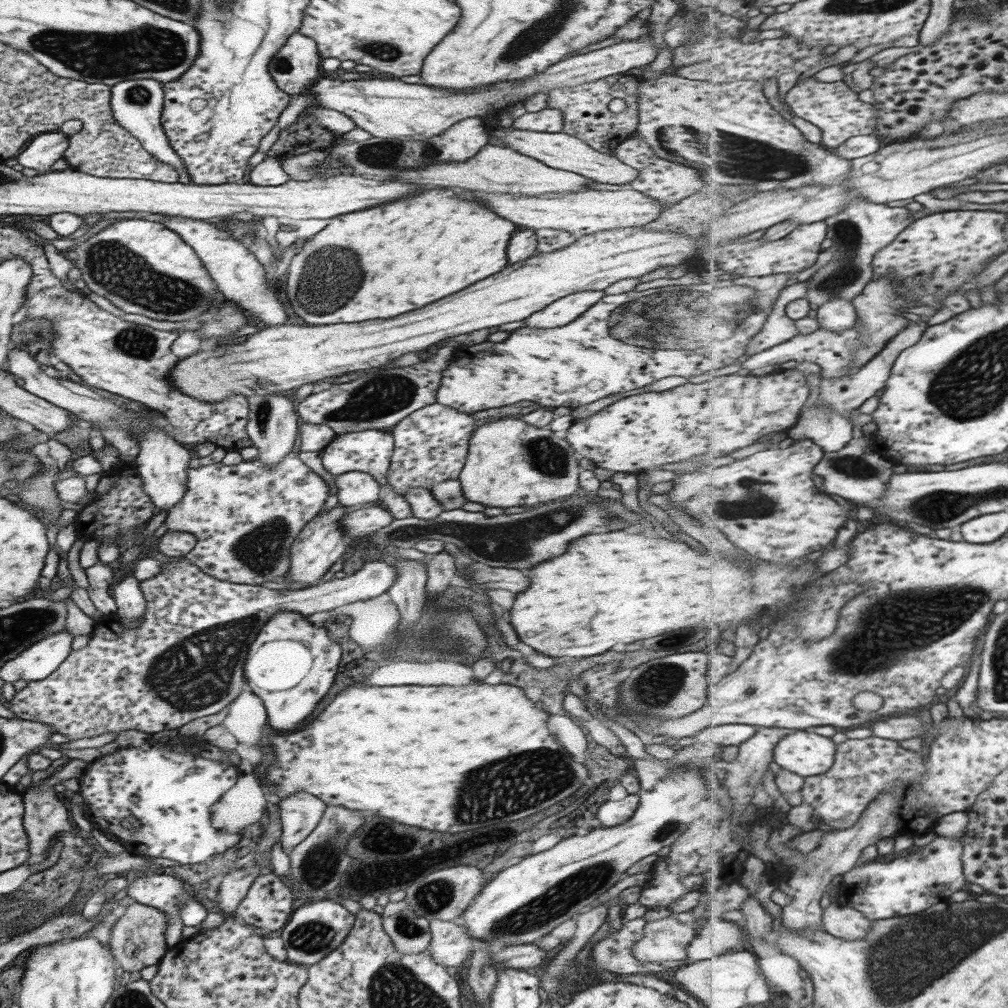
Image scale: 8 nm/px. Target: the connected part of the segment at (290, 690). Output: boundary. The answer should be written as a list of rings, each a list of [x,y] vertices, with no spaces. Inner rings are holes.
[[[277,611],[263,623],[263,626],[260,626],[257,636],[248,646],[242,666],[243,677],[247,680],[250,691],[262,700],[270,728],[285,728],[277,730],[277,733],[286,733],[299,728],[309,716],[309,712],[317,706],[317,702],[329,692],[329,686],[337,672],[337,664],[341,660],[341,648],[331,636],[327,638],[327,632],[330,634],[328,626],[323,630],[317,625],[312,625],[312,622],[302,614]]]

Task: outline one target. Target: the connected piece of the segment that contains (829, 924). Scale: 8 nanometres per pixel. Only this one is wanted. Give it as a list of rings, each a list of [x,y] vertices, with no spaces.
[[[831,904],[824,911],[824,930],[845,940],[861,940],[875,921],[850,906]]]

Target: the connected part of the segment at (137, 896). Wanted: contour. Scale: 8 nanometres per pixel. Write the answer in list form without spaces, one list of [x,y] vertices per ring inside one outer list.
[[[164,873],[143,876],[128,881],[126,894],[134,902],[156,908],[168,916],[168,928],[164,933],[167,948],[182,940],[183,925],[178,912],[183,902],[190,897],[190,890],[185,884]]]

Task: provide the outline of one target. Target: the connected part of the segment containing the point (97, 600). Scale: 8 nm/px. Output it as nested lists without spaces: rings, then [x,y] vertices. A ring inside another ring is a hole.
[[[97,561],[94,565],[84,570],[88,587],[86,588],[89,602],[103,615],[115,613],[116,605],[112,595],[109,595],[109,584],[113,580],[113,572],[105,563]]]

